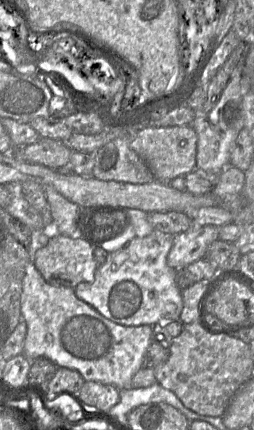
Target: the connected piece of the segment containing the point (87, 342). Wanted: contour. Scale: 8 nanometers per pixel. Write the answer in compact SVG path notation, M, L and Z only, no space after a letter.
M31 260L22 281L21 315L27 325L23 354L33 360L45 357L57 367L78 371L85 381L131 388L133 376L153 342L151 325L124 326L99 314L80 300L73 288L47 283Z

